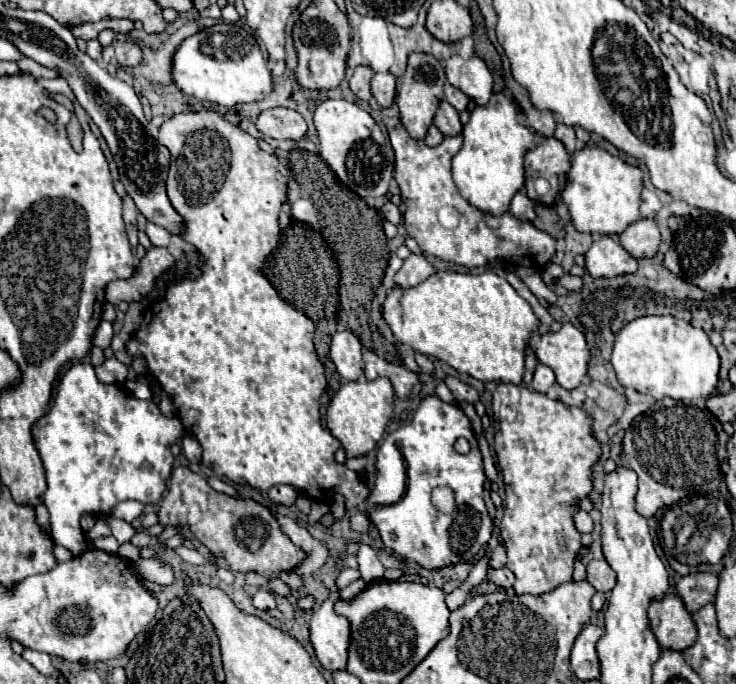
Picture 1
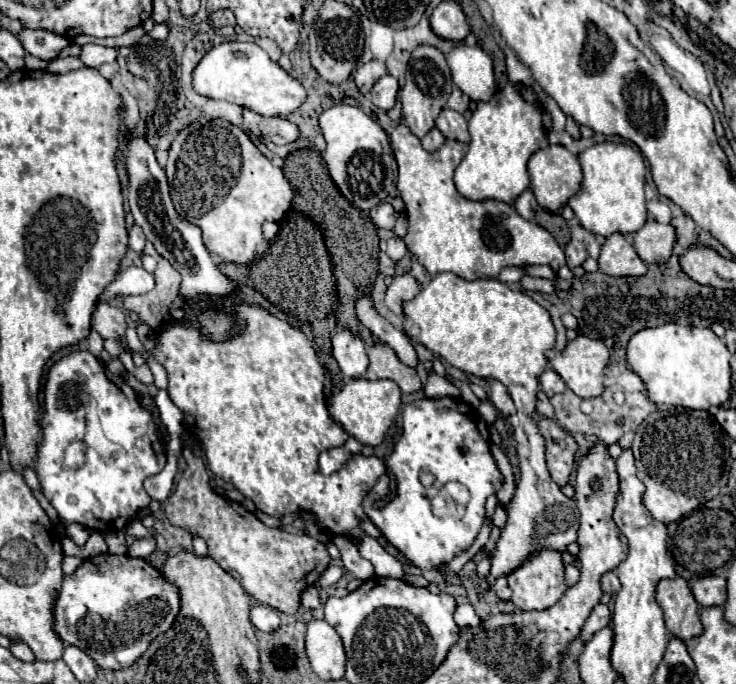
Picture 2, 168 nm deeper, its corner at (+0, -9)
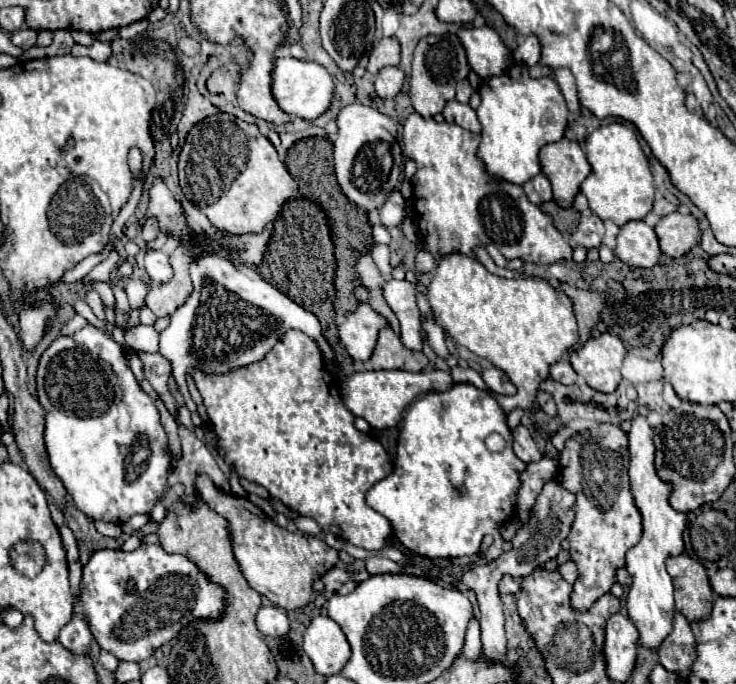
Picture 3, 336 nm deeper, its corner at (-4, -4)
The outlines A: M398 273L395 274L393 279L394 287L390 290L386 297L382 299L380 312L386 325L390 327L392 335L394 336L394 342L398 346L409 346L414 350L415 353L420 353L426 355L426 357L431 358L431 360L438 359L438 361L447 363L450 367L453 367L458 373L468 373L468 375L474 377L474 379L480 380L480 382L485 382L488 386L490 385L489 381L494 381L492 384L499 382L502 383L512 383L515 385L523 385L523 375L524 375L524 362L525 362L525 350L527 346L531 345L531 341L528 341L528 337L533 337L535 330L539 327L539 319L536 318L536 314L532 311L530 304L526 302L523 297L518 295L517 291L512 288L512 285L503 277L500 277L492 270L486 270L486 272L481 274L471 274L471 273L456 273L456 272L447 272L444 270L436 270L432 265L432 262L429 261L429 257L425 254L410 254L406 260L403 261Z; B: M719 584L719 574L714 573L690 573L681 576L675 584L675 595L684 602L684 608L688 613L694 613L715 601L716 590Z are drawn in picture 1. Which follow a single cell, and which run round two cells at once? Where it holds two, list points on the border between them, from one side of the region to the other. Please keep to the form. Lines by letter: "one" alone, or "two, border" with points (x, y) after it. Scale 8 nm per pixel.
A: two, border (437, 270), (413, 286), (402, 287), (394, 285)
B: one

